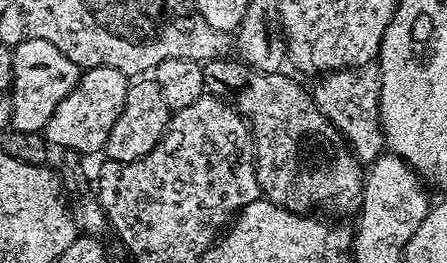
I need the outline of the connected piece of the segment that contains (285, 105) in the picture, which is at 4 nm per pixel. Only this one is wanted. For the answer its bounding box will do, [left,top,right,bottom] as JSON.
[203,56,365,217]

